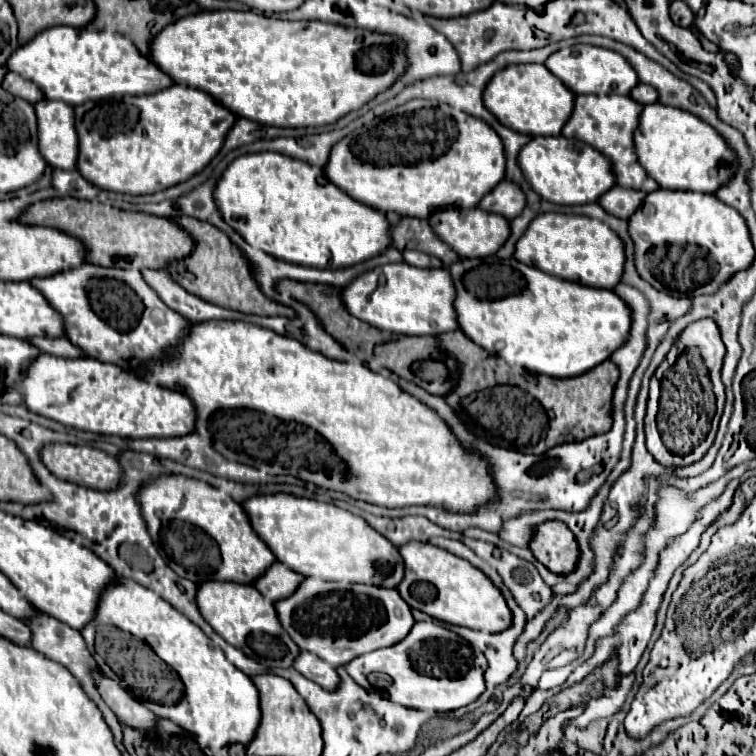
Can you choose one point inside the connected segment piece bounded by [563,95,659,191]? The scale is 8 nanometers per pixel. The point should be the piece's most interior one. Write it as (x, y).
(607, 122)

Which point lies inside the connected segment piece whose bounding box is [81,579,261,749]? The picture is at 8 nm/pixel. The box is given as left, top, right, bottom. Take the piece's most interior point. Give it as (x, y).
(221, 705)

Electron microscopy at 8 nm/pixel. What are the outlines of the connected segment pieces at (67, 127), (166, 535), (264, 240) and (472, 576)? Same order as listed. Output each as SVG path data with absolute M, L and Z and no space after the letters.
M41 99L35 105L39 121L39 149L57 169L77 169L79 139L75 131L75 107L65 101Z
M161 475L145 483L137 499L157 551L179 577L195 583L233 581L253 585L275 563L273 551L253 531L243 505L205 481Z
M251 153L235 159L223 173L221 183L217 183L217 203L221 203L223 219L235 231L239 231L249 245L291 263L301 263L315 269L341 269L373 259L391 247L391 225L383 211L355 201L345 191L335 187L325 177L323 169L299 159L275 153Z
M407 543L405 547L399 547L399 553L405 561L405 579L399 583L397 591L403 595L409 607L419 609L439 621L463 625L475 631L501 633L509 629L513 615L503 593L469 561L431 543Z

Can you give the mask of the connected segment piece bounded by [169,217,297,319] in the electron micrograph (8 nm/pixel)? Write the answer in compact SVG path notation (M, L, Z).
M173 217L173 219L183 229L187 229L195 239L195 251L189 257L185 257L185 259L181 259L169 267L171 277L183 289L187 289L189 293L193 293L193 295L197 295L197 297L201 297L213 305L241 311L241 313L283 315L289 319L297 317L297 313L291 307L285 307L277 301L271 301L261 293L261 289L253 277L251 263L245 259L241 249L231 243L231 239L223 231L219 231L211 223L205 223L205 221L193 219L193 217Z

